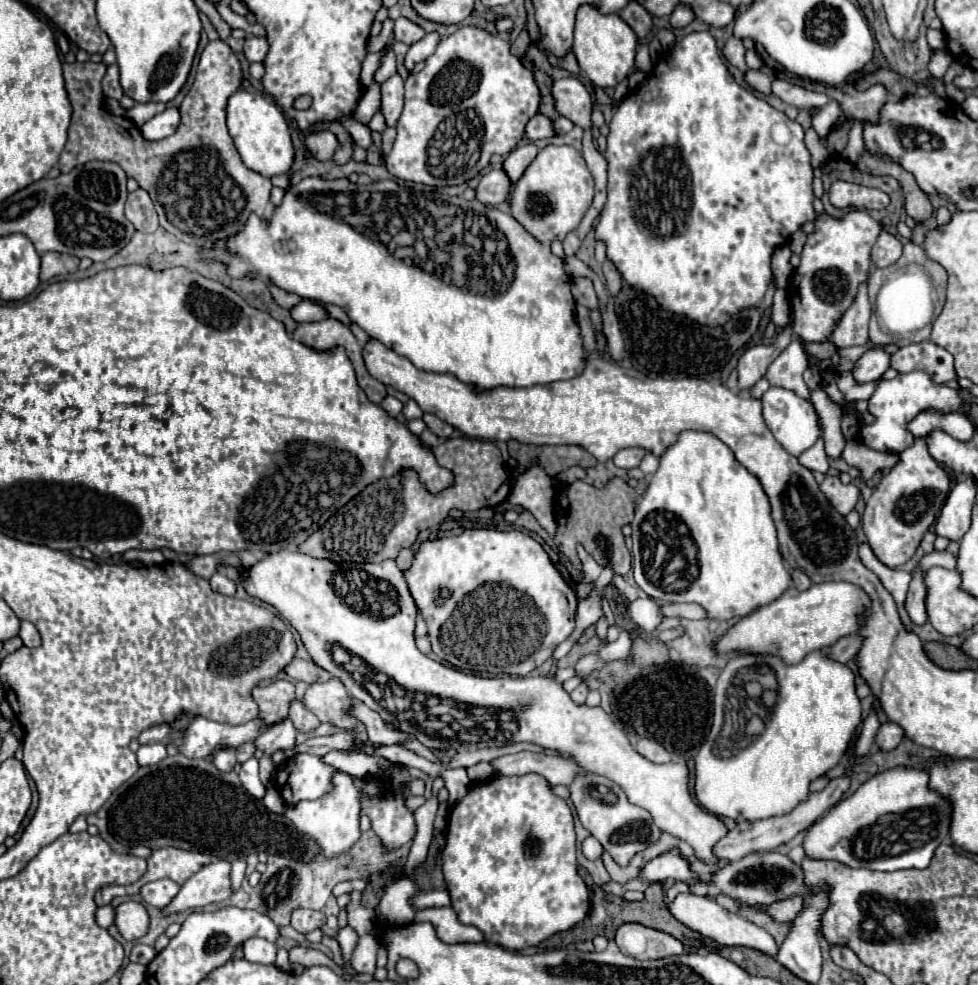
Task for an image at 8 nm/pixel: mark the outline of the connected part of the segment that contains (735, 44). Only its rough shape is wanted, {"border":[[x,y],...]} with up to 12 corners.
{"border":[[735,36],[727,38],[723,56],[741,72],[747,70],[745,46]]}

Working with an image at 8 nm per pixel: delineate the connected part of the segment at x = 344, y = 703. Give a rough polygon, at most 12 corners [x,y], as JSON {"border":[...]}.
{"border":[[337,678],[311,684],[303,704],[319,722],[365,732]]}

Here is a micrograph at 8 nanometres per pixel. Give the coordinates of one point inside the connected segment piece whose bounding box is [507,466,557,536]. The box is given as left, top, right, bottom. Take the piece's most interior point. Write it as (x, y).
(533, 489)

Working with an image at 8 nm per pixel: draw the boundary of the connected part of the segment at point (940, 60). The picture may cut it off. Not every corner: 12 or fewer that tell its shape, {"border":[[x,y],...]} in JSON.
{"border":[[936,50],[928,70],[934,78],[943,77],[953,62],[946,50]]}

